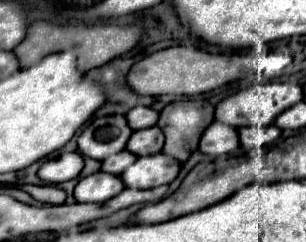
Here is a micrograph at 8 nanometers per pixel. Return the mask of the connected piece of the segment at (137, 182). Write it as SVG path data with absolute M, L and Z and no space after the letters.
M160 152L160 154L138 158L136 164L132 164L120 174L120 178L124 180L126 188L146 190L146 188L170 184L178 176L178 172L180 172L180 162Z

